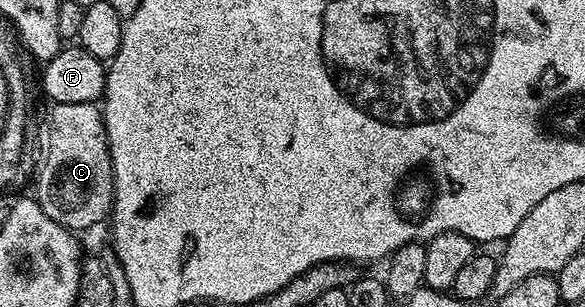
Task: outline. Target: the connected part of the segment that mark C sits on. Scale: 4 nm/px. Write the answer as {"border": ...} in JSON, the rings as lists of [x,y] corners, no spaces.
{"border":[[[91,101],[53,105],[50,110],[41,125],[35,199],[43,215],[64,229],[89,229],[113,212],[113,168],[105,114],[100,104]]]}

